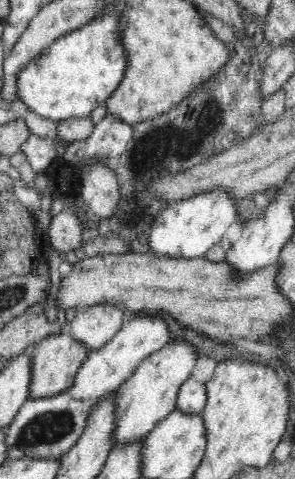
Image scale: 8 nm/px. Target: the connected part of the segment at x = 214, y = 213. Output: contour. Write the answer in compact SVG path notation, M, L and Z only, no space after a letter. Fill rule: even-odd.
M212 189L188 199L171 202L153 219L145 244L160 257L188 260L202 258L224 238L228 227L236 221L230 196L221 189Z

